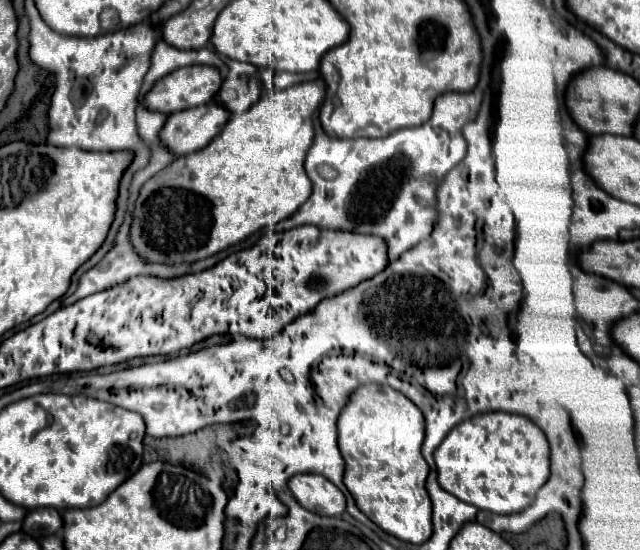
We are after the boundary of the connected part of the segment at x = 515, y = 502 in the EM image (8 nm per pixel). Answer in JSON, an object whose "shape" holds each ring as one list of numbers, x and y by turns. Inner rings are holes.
{"shape":[[477,414,457,424,433,454,439,486,455,498,495,514,525,510,549,478,545,434,519,414]]}

